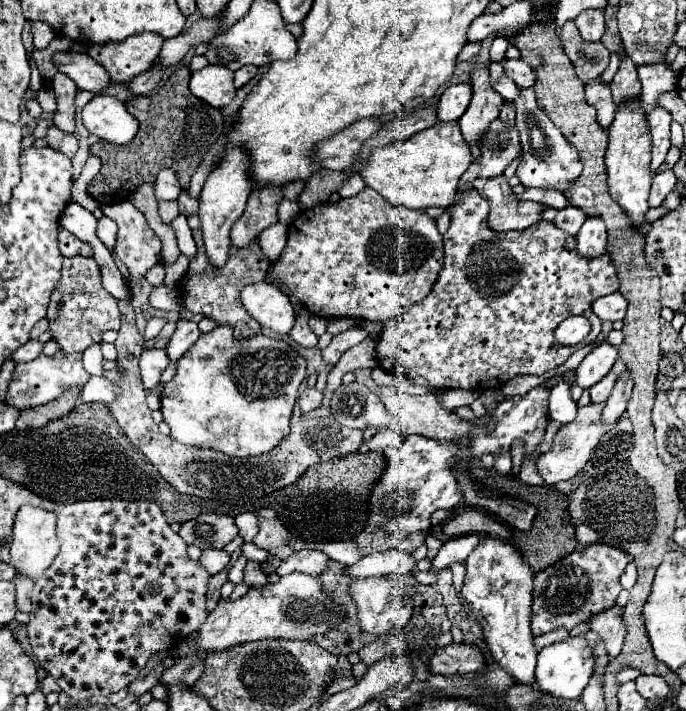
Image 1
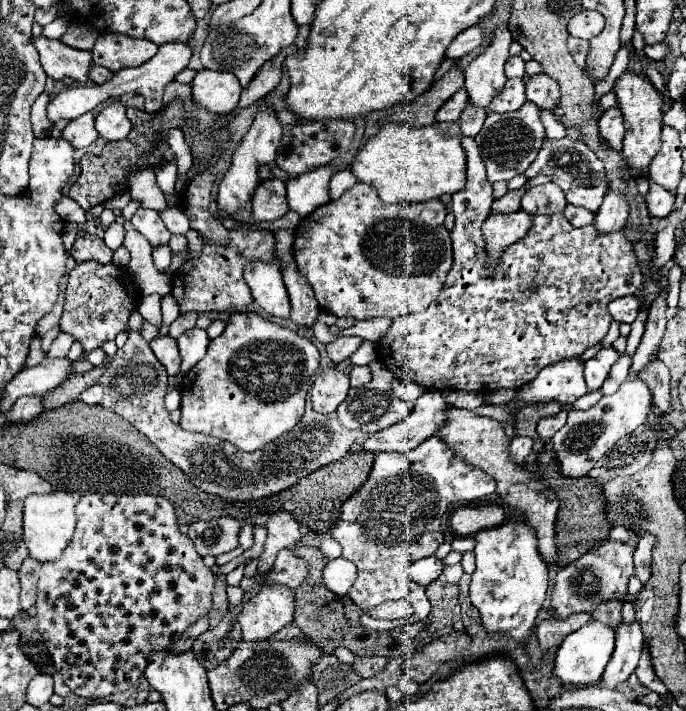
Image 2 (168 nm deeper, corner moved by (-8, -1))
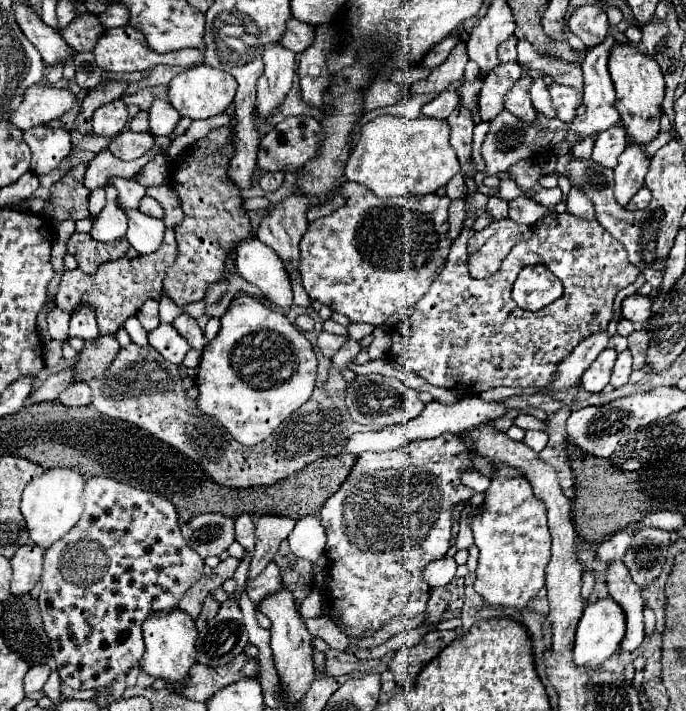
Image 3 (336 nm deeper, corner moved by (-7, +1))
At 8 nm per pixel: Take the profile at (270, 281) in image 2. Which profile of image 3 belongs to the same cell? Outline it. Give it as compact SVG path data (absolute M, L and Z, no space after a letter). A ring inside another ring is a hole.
M257 236L237 246L235 268L243 280L259 286L271 304L279 308L289 308L293 304L289 274L285 274L281 258L277 258Z

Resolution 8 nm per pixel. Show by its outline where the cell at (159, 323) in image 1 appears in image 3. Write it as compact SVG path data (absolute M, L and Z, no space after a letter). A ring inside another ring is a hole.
M161 296L161 302L159 302L159 316L161 316L161 322L169 322L169 324L171 324L171 322L175 320L175 316L181 314L181 312L187 312L187 314L189 314L187 306L179 308L179 306L175 306L173 302L169 302L167 296Z

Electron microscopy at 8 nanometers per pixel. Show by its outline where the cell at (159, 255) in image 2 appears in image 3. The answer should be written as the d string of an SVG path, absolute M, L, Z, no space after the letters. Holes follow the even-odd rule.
M123 210L129 222L127 228L127 240L129 244L139 252L139 254L151 254L153 250L157 250L161 246L163 240L163 220L151 218L141 214L139 210Z

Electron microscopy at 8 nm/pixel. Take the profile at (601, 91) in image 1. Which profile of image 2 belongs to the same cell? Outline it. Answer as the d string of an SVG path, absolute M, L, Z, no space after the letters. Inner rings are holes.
M612 106L608 108L600 122L600 136L614 148L614 150L620 150L622 148L622 140L624 140L624 120L622 120L622 112L618 106Z

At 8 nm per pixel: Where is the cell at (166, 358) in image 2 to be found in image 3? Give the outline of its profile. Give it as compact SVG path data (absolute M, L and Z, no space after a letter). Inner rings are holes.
M159 324L155 330L149 332L149 344L169 362L181 364L185 354L191 350L191 346L185 342L185 338L175 330L171 324Z

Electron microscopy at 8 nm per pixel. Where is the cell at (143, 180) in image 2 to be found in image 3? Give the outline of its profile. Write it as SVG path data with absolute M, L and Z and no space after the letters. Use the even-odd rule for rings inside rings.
M157 144L151 146L149 152L145 152L141 158L137 160L131 160L131 162L125 162L125 160L119 160L115 158L109 150L103 150L97 154L97 158L89 164L87 172L85 172L85 178L83 178L83 184L85 188L93 190L97 186L105 186L107 180L111 176L125 176L125 178L133 178L151 158L155 158L157 154L161 154L161 148Z

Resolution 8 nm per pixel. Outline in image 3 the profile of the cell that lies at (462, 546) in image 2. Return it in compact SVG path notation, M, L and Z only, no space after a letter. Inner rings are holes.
M459 520L459 534L457 534L455 546L459 550L473 546L473 534L471 534L471 528L469 528L469 522L467 520Z

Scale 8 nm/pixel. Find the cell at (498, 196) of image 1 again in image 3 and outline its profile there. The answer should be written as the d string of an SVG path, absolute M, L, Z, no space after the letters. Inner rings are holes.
M495 220L487 228L475 232L469 238L469 274L473 278L493 276L503 258L517 242L525 242L533 236L531 228L513 220Z

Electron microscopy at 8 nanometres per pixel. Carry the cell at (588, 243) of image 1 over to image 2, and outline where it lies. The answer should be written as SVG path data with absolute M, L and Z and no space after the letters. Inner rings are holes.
M608 192L604 196L604 202L602 202L596 218L594 218L594 226L596 226L598 234L606 236L610 232L624 230L626 218L628 218L626 200L618 192Z

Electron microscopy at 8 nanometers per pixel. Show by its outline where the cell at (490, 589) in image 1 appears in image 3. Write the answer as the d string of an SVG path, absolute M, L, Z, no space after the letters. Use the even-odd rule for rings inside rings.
M495 466L491 486L485 490L485 502L471 518L475 546L481 550L475 590L491 606L525 608L545 586L545 566L551 554L551 534L547 526L545 504L533 494L531 484L509 466Z

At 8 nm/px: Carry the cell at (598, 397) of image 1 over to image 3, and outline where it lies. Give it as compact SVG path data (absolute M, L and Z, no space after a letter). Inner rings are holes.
M629 350L621 352L621 354L619 354L619 358L617 358L617 364L615 364L615 368L613 368L613 376L611 376L611 384L613 384L615 388L619 388L619 386L627 384L629 374L633 372L631 364L633 364L631 352L629 352Z

